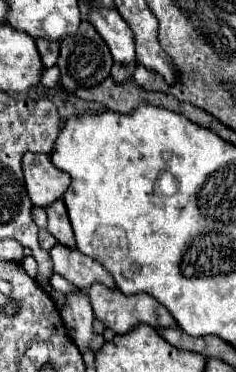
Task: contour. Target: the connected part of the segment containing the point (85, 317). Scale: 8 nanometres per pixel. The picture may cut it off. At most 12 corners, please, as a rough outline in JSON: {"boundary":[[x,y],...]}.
{"boundary":[[86,291],[68,293],[60,315],[80,351],[96,351],[104,337],[92,331]]}

